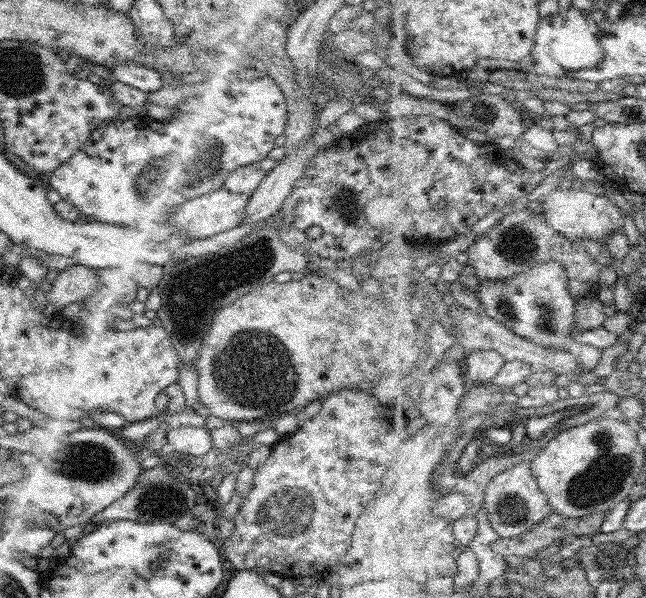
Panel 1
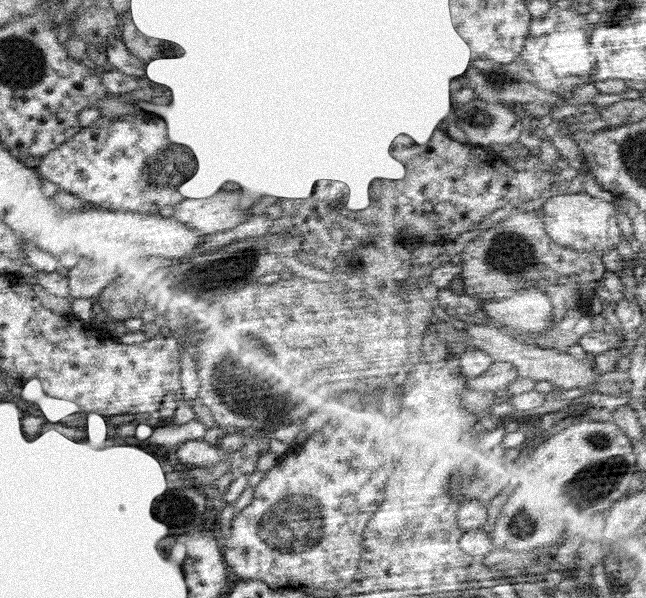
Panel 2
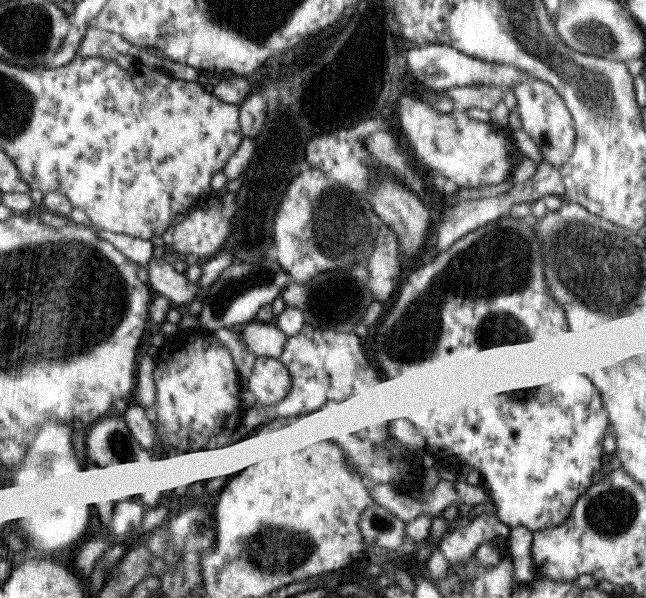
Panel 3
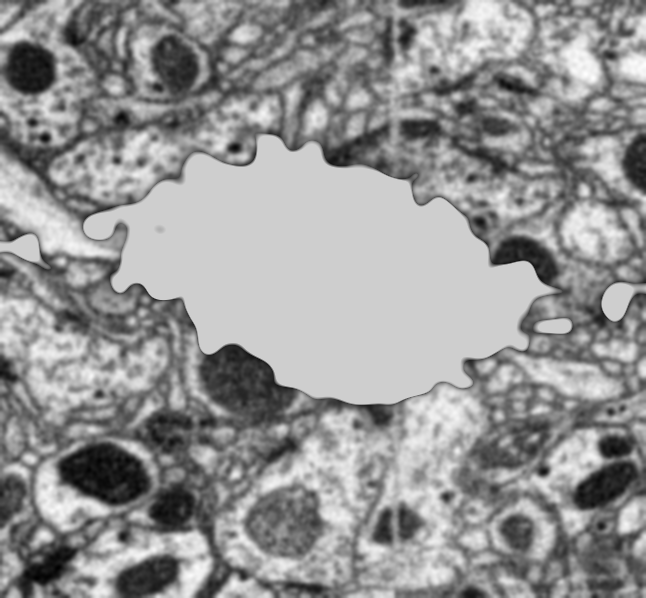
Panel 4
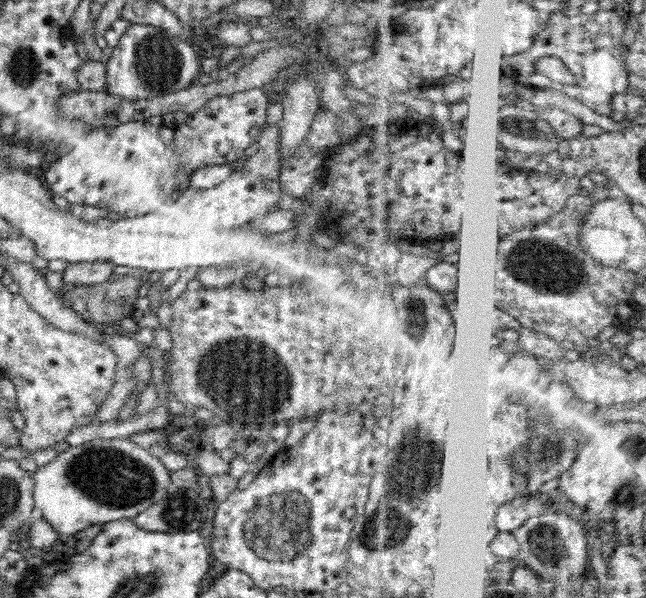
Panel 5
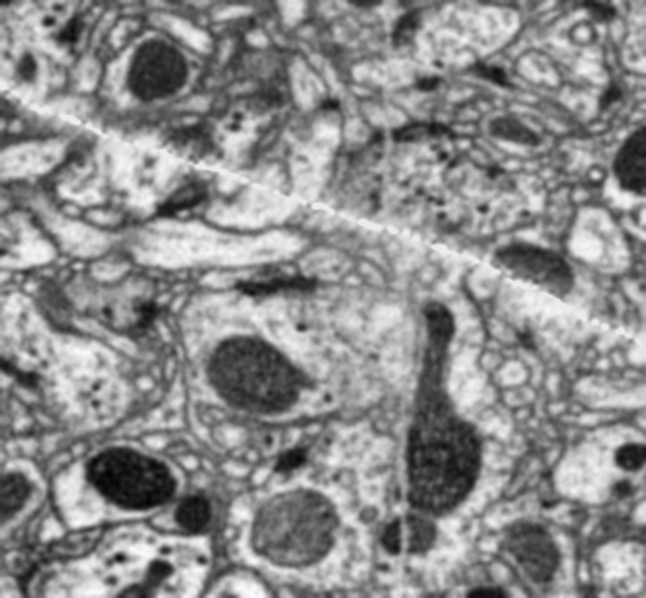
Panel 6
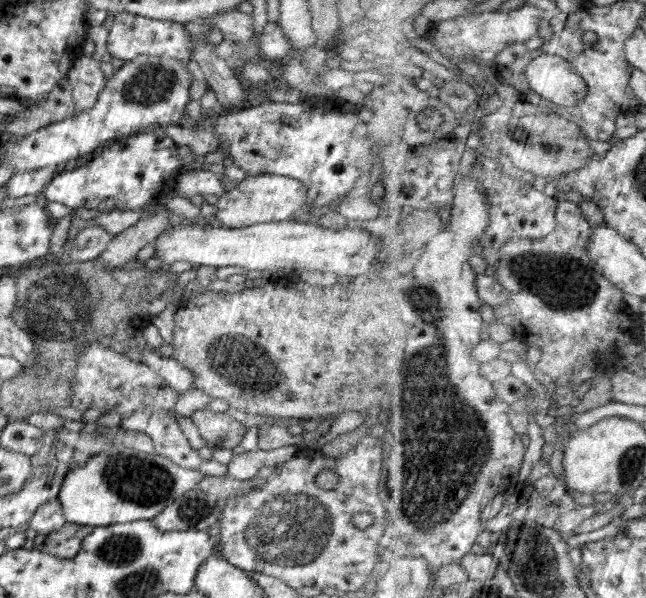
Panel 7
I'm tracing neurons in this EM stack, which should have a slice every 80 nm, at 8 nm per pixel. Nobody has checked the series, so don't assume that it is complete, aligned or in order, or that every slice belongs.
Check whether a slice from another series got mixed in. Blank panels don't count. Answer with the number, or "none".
3

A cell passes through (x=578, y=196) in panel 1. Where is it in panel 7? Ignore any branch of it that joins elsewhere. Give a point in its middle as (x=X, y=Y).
(x=621, y=260)

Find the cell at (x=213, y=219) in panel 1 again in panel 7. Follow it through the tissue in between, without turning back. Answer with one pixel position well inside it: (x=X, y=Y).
(x=259, y=199)

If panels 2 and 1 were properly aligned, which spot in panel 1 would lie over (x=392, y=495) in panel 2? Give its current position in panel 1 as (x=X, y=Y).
(x=388, y=485)

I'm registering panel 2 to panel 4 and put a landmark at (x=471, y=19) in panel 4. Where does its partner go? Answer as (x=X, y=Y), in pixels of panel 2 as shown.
(x=464, y=15)

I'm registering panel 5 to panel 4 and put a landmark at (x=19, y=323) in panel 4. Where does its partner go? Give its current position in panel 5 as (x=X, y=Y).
(x=8, y=326)

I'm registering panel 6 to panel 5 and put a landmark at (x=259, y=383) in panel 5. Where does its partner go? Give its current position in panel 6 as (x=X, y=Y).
(x=267, y=383)

